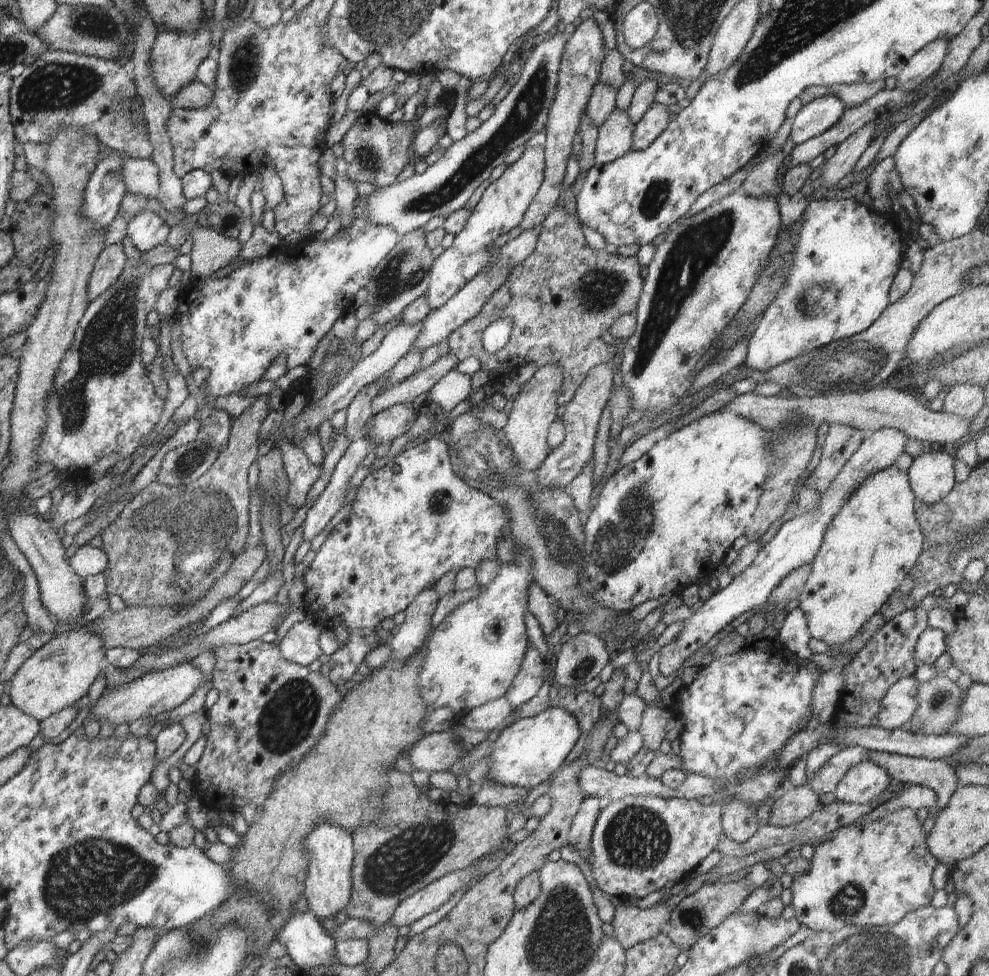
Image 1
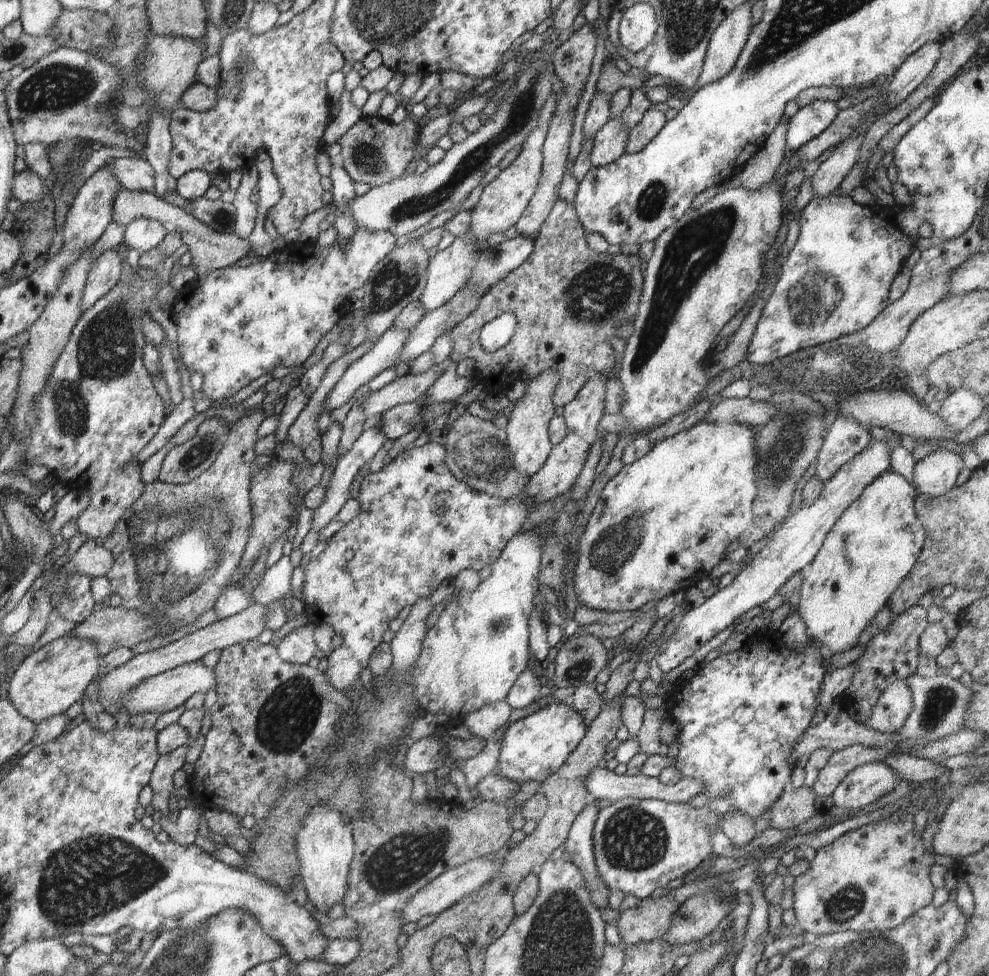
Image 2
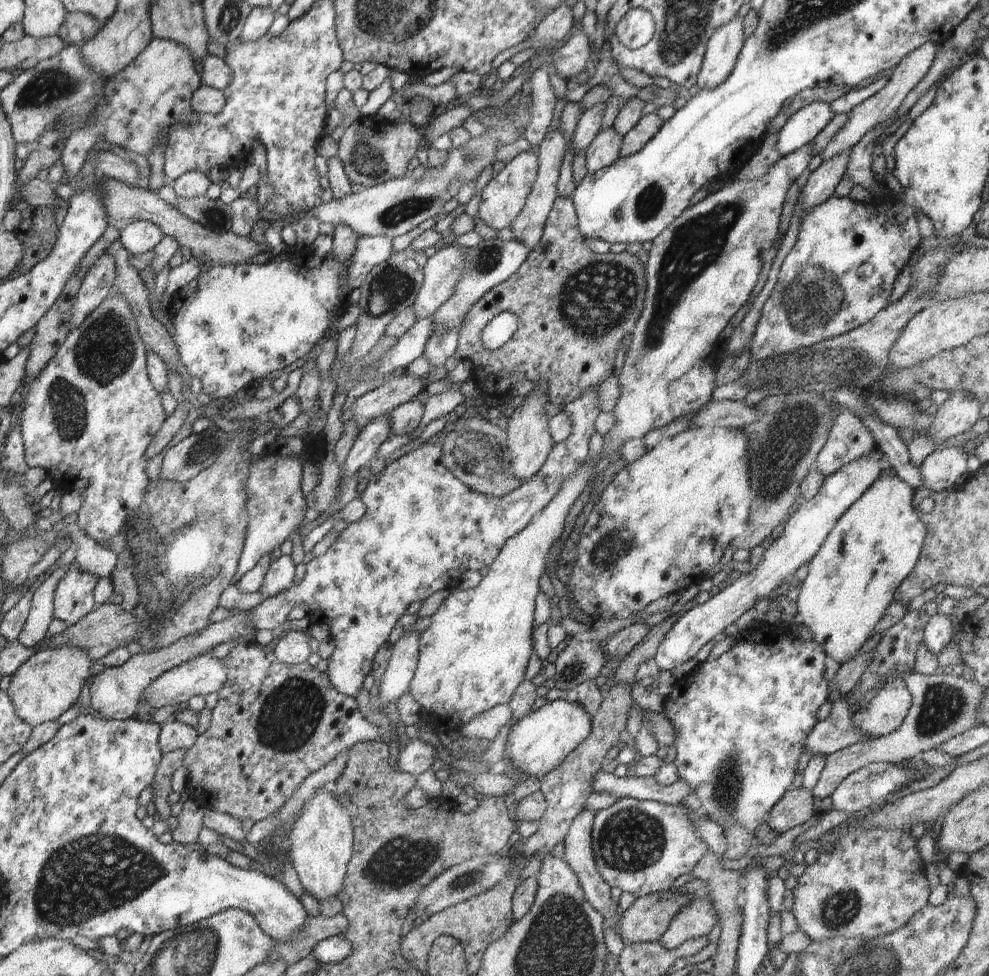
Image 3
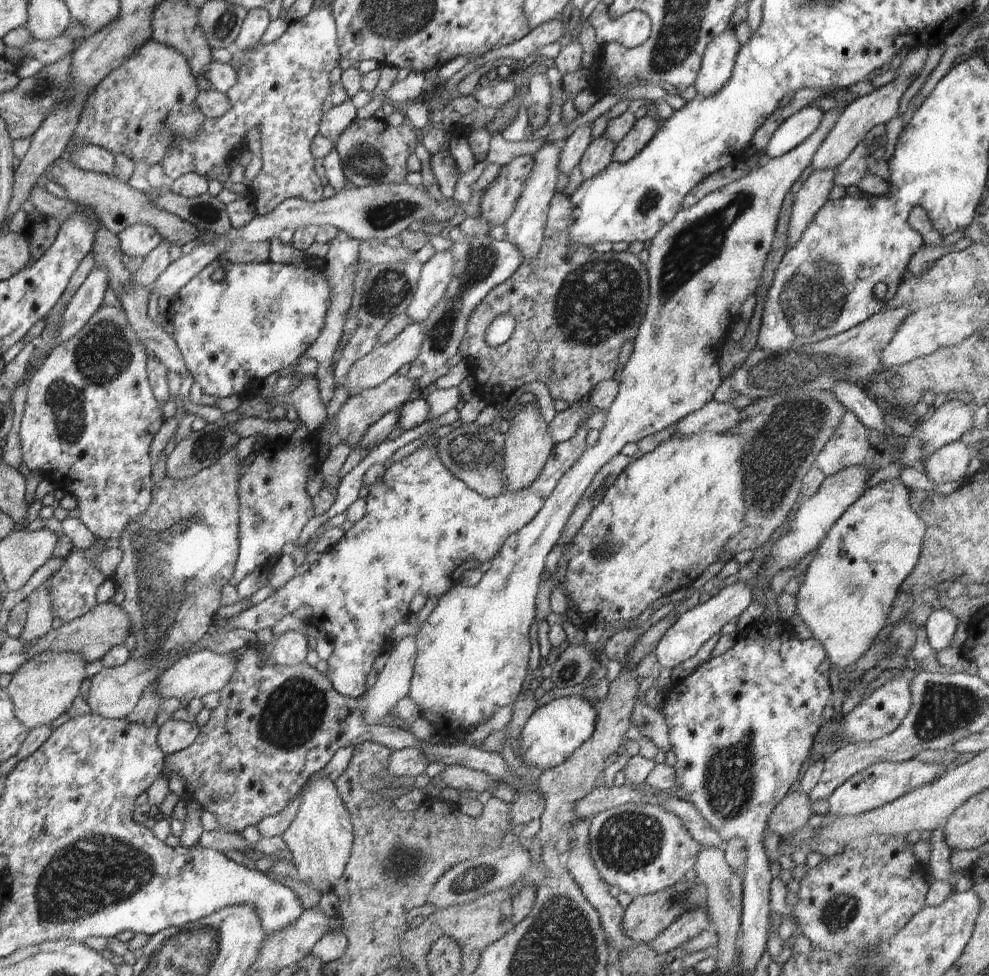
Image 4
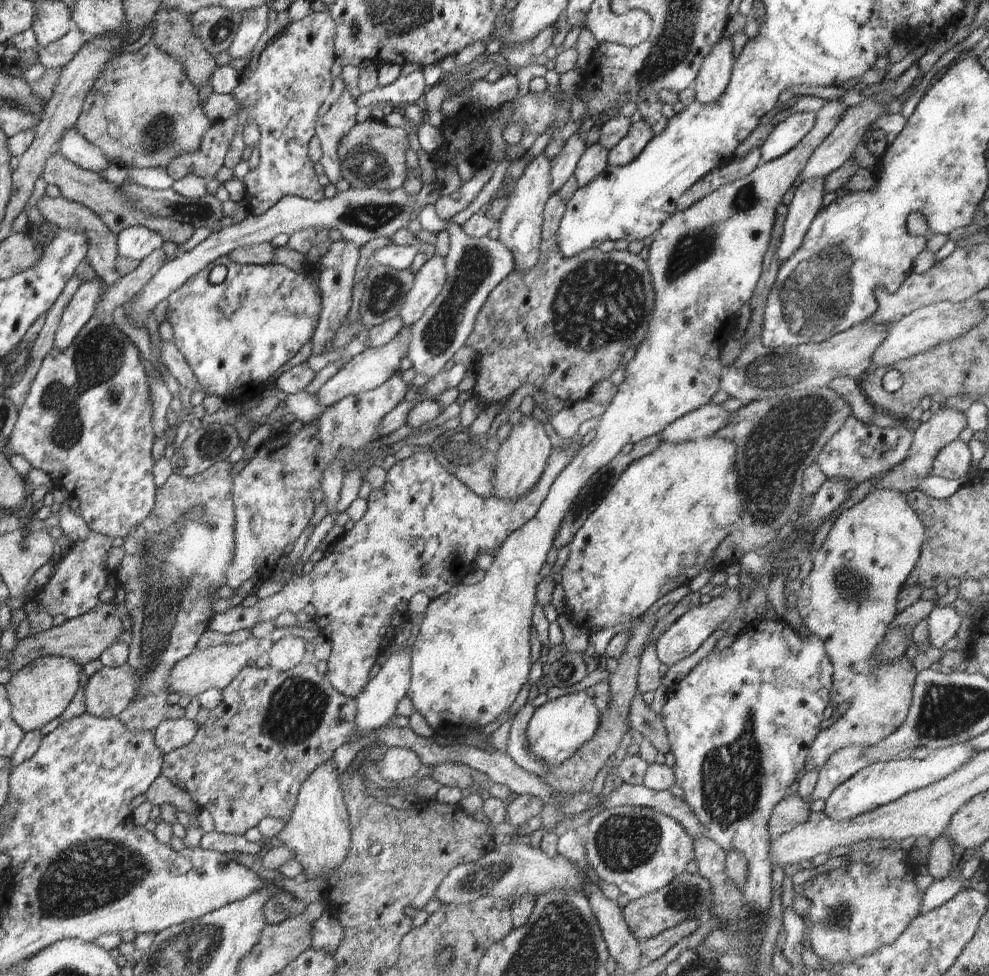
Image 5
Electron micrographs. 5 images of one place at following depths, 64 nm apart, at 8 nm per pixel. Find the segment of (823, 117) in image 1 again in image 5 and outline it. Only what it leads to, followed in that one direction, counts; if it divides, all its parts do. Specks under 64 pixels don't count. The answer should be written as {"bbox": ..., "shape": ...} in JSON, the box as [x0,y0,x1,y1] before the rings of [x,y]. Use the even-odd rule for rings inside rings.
{"bbox":[762,111,816,163],"shape":[[[801,111],[780,121],[762,144],[764,163],[780,158],[785,152],[792,150],[812,130],[814,124],[816,112],[810,111]]]}

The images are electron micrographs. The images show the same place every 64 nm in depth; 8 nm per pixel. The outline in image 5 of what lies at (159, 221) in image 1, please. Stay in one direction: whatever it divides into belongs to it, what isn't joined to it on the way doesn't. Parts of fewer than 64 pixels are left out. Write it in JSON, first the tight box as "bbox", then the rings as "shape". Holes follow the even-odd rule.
{"bbox":[117,225,164,260],"shape":[[[140,225],[129,226],[117,234],[118,254],[132,260],[144,260],[164,242],[161,234]]]}

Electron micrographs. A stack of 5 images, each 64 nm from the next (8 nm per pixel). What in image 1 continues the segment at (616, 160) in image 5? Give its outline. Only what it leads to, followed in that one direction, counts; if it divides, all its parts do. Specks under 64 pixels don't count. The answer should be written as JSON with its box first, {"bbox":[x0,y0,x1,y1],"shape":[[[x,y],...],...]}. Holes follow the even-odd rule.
{"bbox":[632,102,670,151],"shape":[[[659,102],[652,103],[652,106],[646,111],[640,122],[634,127],[634,136],[632,136],[632,151],[643,151],[668,128],[670,124],[670,113],[667,106]]]}

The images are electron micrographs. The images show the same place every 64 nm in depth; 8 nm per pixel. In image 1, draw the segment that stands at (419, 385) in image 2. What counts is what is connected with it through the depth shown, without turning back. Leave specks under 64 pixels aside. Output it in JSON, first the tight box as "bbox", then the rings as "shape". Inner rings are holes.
{"bbox":[372,350,460,415],"shape":[[[450,350],[430,366],[415,372],[410,378],[394,384],[390,388],[383,388],[378,396],[372,400],[372,415],[378,414],[394,404],[412,403],[420,394],[426,394],[435,384],[438,384],[450,370],[458,368],[460,361]]]}

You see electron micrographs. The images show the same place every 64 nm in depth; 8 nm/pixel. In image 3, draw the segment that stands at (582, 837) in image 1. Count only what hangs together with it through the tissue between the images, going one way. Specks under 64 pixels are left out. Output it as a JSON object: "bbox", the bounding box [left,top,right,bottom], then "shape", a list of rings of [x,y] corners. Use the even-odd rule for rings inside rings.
{"bbox":[564,809,622,930],"shape":[[[584,809],[572,821],[564,842],[565,861],[568,863],[570,870],[576,874],[576,878],[580,882],[586,900],[602,914],[606,927],[609,926],[617,930],[622,912],[618,904],[612,900],[612,896],[610,895],[611,886],[607,882],[604,882],[604,879],[600,876],[600,871],[596,866],[594,854],[592,852],[591,832],[594,816],[596,816],[594,810]]]}

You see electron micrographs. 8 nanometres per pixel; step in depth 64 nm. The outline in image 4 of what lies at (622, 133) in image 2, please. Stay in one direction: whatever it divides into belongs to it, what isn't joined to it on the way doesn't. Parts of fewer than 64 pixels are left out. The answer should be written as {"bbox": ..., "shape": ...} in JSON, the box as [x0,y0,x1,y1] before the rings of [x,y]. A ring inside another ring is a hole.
{"bbox":[578,136,616,178],"shape":[[[600,136],[600,138],[594,139],[578,163],[582,178],[599,175],[609,164],[612,164],[614,150],[616,150],[616,144],[610,142],[610,138]]]}

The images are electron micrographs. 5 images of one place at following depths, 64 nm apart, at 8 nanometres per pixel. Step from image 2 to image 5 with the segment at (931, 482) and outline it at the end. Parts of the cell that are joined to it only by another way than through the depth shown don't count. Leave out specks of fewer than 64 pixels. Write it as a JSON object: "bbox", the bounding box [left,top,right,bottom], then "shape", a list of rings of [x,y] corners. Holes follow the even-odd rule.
{"bbox":[930,438,972,480],"shape":[[[958,438],[938,452],[932,462],[930,475],[946,480],[966,479],[972,464],[972,453],[968,443]]]}

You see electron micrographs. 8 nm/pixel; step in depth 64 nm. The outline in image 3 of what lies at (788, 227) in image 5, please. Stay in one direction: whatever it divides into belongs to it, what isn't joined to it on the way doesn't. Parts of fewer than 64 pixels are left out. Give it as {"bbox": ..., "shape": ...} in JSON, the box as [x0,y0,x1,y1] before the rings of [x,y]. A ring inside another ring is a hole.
{"bbox":[799,148,852,213],"shape":[[[852,148],[830,158],[830,160],[824,160],[818,168],[812,171],[799,196],[803,213],[810,212],[814,206],[835,196],[836,186],[846,176],[850,152],[852,152]]]}

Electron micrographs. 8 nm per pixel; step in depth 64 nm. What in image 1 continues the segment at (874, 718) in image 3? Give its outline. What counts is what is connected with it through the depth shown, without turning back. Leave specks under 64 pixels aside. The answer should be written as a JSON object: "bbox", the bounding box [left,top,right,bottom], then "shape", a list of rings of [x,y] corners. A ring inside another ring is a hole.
{"bbox":[876,676,918,730],"shape":[[[915,676],[900,679],[886,692],[880,705],[880,712],[876,716],[876,727],[886,730],[900,729],[912,720],[918,698],[916,698],[918,680]]]}

